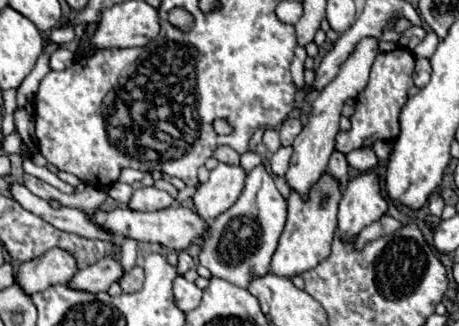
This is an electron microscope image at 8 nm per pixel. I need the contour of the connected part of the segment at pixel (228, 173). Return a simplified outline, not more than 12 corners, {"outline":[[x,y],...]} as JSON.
{"outline":[[219,164],[193,194],[195,212],[213,222],[245,184],[241,166]]}

